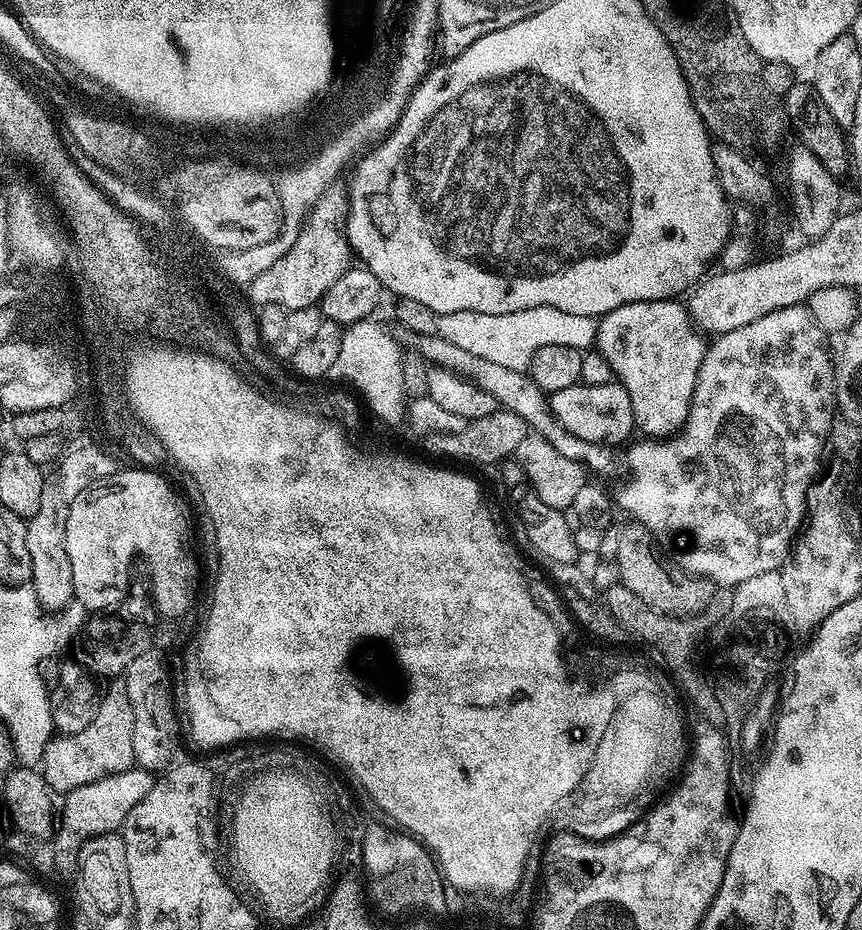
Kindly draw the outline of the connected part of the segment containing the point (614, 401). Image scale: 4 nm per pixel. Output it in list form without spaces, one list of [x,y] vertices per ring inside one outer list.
[[[618,382],[611,384],[578,383],[566,386],[566,390],[551,393],[550,409],[563,428],[578,438],[595,444],[620,446],[636,428],[634,410],[630,406],[630,394]]]

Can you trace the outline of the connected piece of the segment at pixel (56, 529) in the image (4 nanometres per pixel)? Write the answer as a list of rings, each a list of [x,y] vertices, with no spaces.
[[[45,484],[42,488],[42,499],[38,512],[27,521],[27,546],[32,564],[30,582],[36,597],[39,598],[41,607],[50,612],[65,609],[73,599],[72,571],[65,548],[69,506],[67,495],[64,496],[60,489]]]

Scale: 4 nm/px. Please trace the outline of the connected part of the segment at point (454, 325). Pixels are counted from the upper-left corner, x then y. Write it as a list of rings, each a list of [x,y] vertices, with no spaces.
[[[534,306],[533,308],[500,314],[482,314],[474,310],[458,310],[453,316],[447,317],[446,324],[448,324],[447,339],[454,341],[458,346],[462,346],[462,350],[466,350],[486,362],[498,362],[498,366],[506,366],[510,370],[518,370],[519,372],[527,369],[528,363],[534,358],[534,354],[538,354],[538,350],[542,350],[542,346],[561,344],[562,346],[588,350],[596,342],[597,321],[593,317],[586,314],[570,314],[566,310],[558,310],[554,306]]]

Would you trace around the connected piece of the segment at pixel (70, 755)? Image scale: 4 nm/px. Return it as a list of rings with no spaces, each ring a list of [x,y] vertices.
[[[112,682],[107,686],[108,696],[99,697],[96,713],[86,730],[78,730],[73,736],[49,740],[44,750],[42,775],[53,793],[67,794],[76,787],[98,782],[110,775],[122,774],[136,764],[134,710],[130,706],[130,698],[124,691],[123,683]]]

